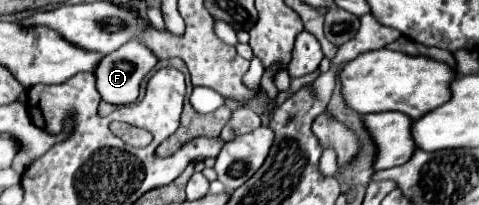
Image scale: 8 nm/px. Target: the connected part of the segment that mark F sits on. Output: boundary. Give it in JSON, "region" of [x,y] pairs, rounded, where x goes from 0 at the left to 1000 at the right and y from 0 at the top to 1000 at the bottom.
{"region":[[[273,195],[269,215],[257,215],[248,244],[215,273],[211,312],[203,312],[203,351],[194,351],[211,478],[219,498],[244,507],[244,517],[261,517],[261,507],[282,498],[290,468],[290,400],[319,332],[319,312],[328,312],[328,283],[319,273],[319,254],[307,224],[299,224],[286,195]]]}

